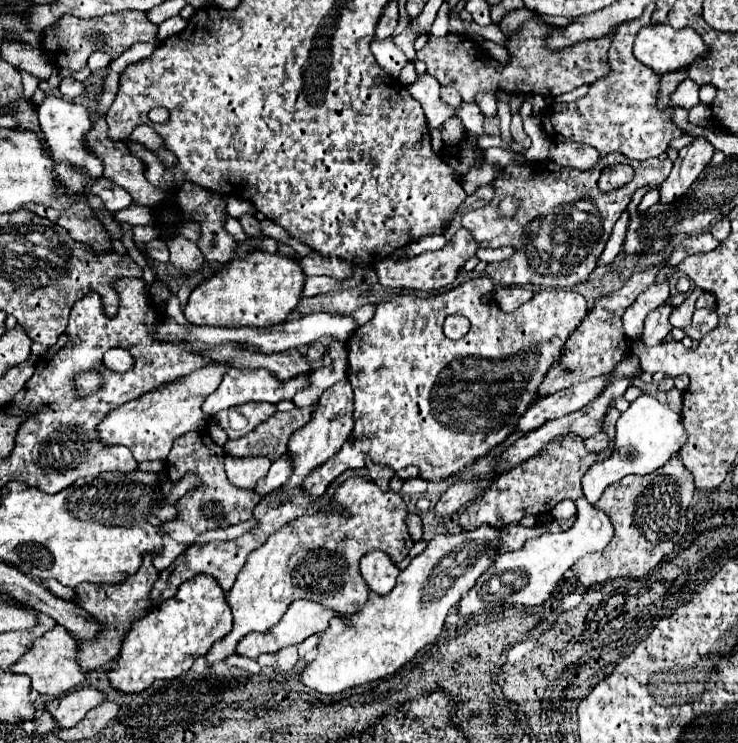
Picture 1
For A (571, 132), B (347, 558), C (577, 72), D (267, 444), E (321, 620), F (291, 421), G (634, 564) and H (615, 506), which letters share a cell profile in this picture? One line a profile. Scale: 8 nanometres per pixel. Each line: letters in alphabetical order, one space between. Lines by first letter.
A
B
C
D F
E
G H

